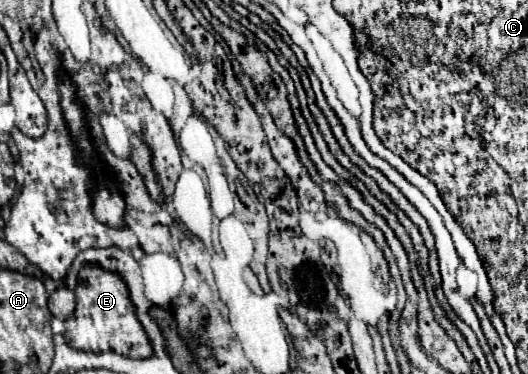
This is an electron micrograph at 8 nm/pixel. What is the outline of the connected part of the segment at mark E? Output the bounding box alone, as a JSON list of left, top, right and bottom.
[64,266,152,358]

